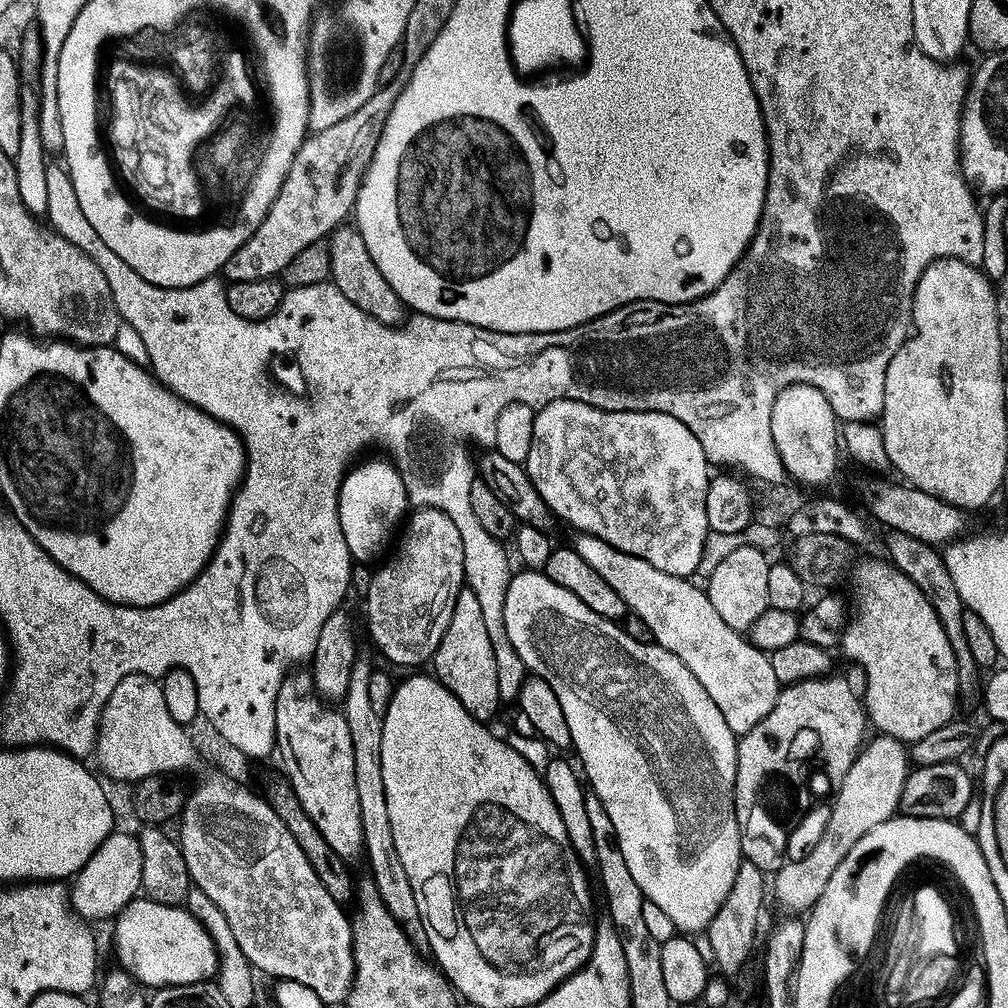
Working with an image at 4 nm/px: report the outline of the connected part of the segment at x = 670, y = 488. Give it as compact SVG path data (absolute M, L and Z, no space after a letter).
M555 400L536 412L534 436L530 442L530 454L526 467L528 476L534 482L538 494L544 499L548 509L552 511L553 517L560 519L561 516L566 523L576 527L577 533L589 532L591 536L602 538L602 542L610 542L610 546L626 554L650 562L650 566L666 574L688 578L699 566L700 559L704 556L704 543L707 542L708 536L710 537L710 529L706 522L706 490L710 479L710 465L702 442L698 442L698 438L694 438L694 434L690 434L690 430L682 426L678 418L670 418L670 414L661 412L603 412L586 402Z

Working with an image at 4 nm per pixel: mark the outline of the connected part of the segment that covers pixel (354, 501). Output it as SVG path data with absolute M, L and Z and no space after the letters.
M364 460L357 468L352 466L345 471L340 482L340 492L336 496L336 509L338 522L342 526L342 538L346 538L349 557L356 562L372 560L391 538L396 523L398 528L402 517L409 511L408 495L402 486L398 470L394 470L389 460Z

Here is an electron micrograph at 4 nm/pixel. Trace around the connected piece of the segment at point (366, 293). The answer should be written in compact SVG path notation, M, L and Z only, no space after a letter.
M345 222L333 229L326 243L330 250L330 283L342 290L343 296L350 298L350 302L354 302L358 310L370 314L370 318L383 324L399 325L405 319L406 306L398 298L398 294L394 294L394 286L390 286L386 278L382 278L382 270L378 270L374 258L370 258L370 250L366 250L366 242L362 242L359 230L351 223Z

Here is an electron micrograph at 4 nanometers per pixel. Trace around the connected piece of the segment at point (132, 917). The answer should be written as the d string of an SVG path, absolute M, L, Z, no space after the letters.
M129 899L128 905L114 920L116 929L112 932L112 940L116 943L119 967L141 985L152 984L153 989L211 981L218 972L218 955L215 942L201 918L184 906L139 899Z

